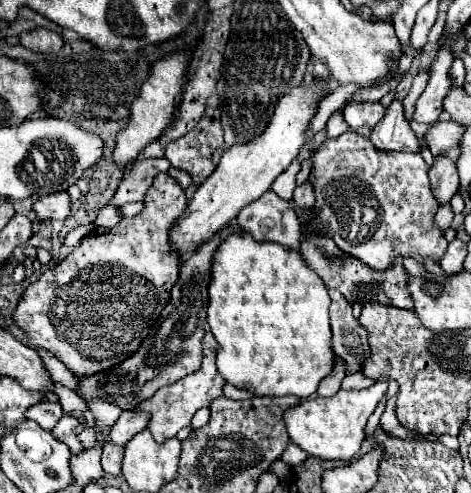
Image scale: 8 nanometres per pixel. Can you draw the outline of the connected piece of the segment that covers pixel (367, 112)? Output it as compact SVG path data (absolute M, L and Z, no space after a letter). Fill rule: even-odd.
M359 102L359 104L347 104L343 110L345 122L351 126L351 130L357 130L361 126L375 126L385 114L385 108L381 102Z

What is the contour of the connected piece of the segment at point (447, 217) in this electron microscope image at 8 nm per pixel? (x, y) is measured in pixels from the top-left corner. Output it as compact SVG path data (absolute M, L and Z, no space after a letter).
M449 204L441 206L441 208L437 210L437 214L435 214L435 220L437 220L437 224L441 226L441 230L447 230L447 228L449 228L449 224L451 224L451 220L453 220L451 206L449 206Z

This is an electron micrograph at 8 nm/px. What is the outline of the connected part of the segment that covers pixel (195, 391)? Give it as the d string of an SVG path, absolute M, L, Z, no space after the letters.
M211 332L205 334L203 346L205 346L205 354L203 354L201 368L199 368L197 372L187 374L185 378L181 378L179 382L175 382L175 384L171 384L171 386L159 388L149 400L145 400L145 402L141 402L141 404L137 406L137 410L145 410L145 412L151 414L151 422L149 422L147 428L151 430L151 434L153 434L153 438L155 438L157 442L165 442L167 438L173 438L181 428L185 428L185 426L191 424L191 418L193 418L193 414L195 414L199 408L209 406L215 398L219 398L219 396L223 394L221 388L223 388L225 380L221 378L221 374L219 374L219 370L217 370L217 366L215 366L217 342L215 342L215 338L213 338Z

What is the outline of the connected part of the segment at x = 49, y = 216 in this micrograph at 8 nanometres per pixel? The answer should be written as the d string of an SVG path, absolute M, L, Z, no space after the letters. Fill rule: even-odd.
M67 192L49 194L39 198L33 204L33 210L39 220L65 220L71 210L71 198Z

